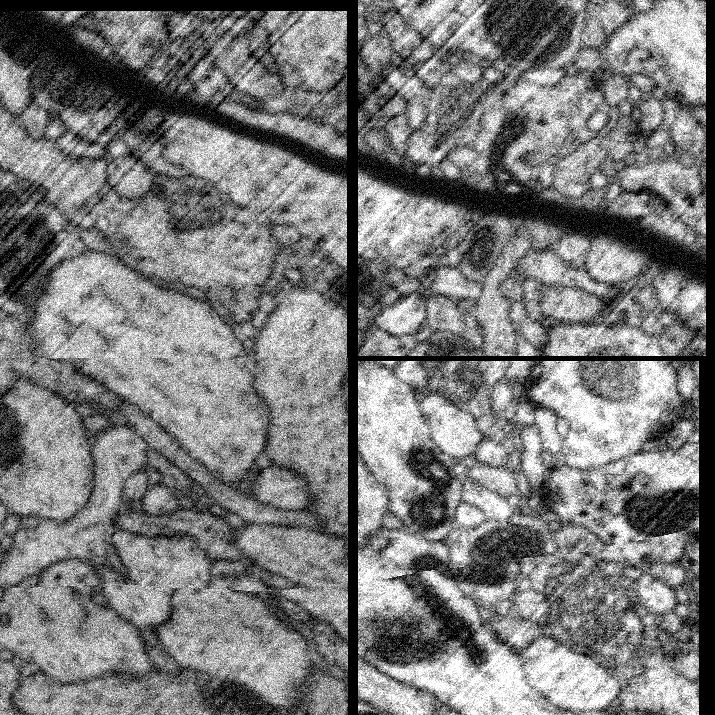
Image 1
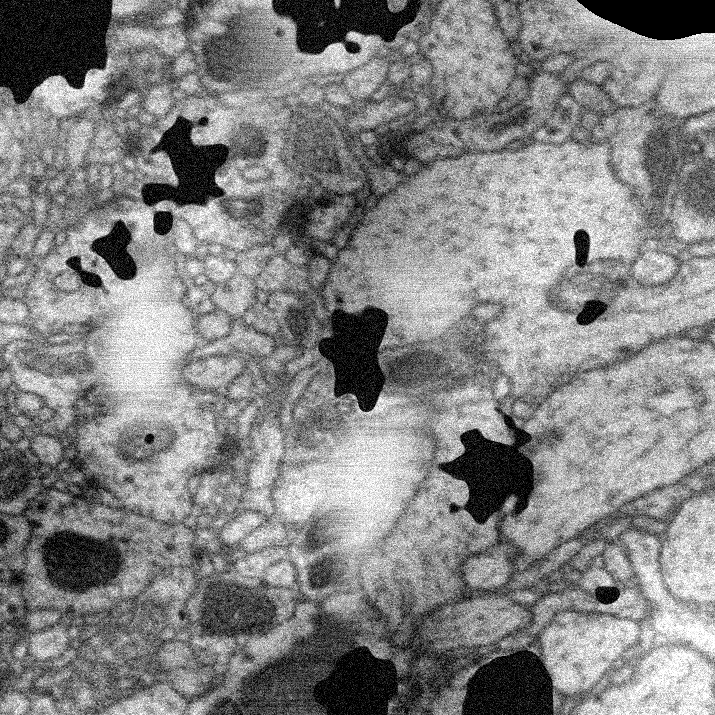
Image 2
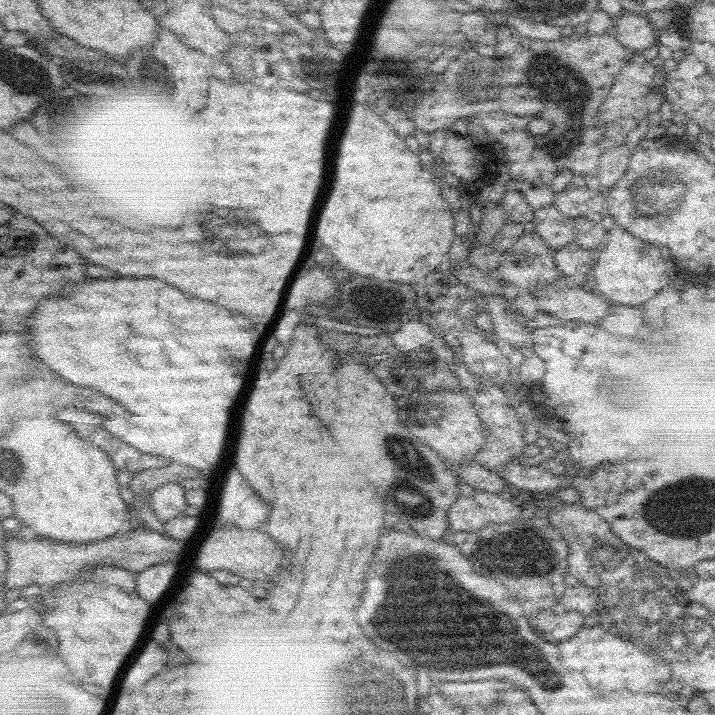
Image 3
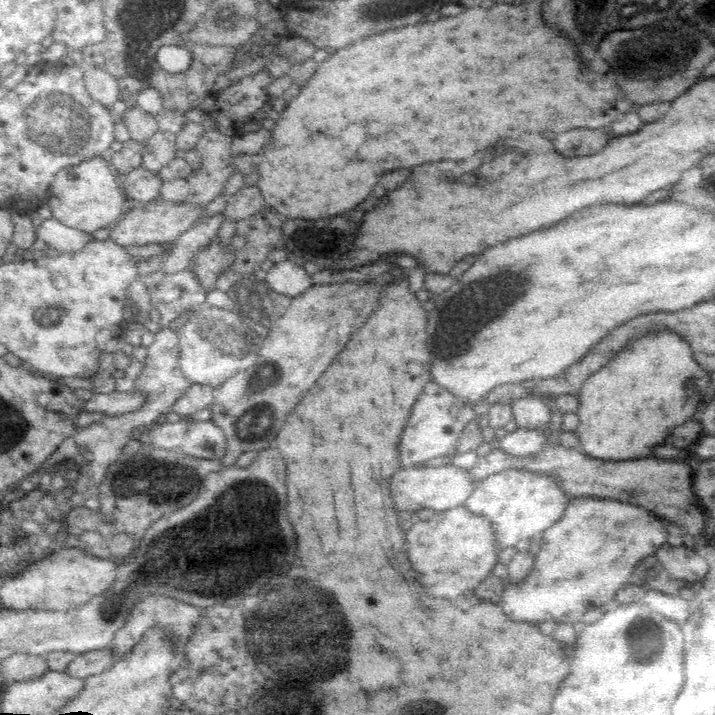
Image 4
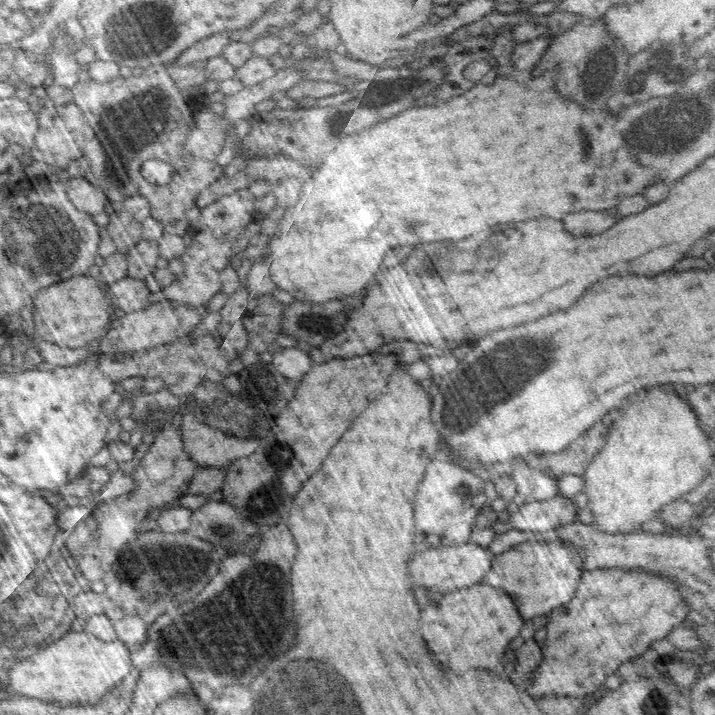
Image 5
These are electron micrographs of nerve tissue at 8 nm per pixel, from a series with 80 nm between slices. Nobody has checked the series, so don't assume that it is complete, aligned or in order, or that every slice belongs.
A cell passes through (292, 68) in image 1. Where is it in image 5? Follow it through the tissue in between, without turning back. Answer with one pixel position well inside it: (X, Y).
(374, 13)

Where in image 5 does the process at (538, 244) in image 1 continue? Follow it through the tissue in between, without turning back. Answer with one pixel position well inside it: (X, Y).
(142, 260)

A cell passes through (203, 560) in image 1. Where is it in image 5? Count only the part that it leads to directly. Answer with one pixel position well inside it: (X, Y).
(543, 576)

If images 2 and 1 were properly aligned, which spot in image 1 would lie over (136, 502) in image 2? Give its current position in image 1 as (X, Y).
(617, 450)

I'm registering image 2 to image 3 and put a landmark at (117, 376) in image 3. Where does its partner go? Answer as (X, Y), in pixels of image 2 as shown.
(705, 431)

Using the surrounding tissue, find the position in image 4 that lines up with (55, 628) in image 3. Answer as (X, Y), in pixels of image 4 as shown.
(631, 556)

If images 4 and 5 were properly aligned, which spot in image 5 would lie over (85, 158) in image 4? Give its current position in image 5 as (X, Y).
(68, 271)

